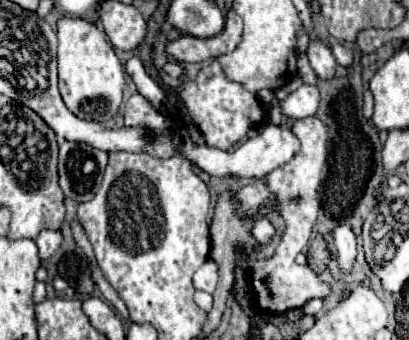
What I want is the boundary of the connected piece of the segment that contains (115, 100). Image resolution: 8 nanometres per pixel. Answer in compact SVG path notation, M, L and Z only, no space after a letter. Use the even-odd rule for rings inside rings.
M60 17L58 21L58 83L64 105L82 119L82 103L86 99L106 99L110 103L110 119L118 113L124 91L125 69L114 53L108 37L88 19Z

